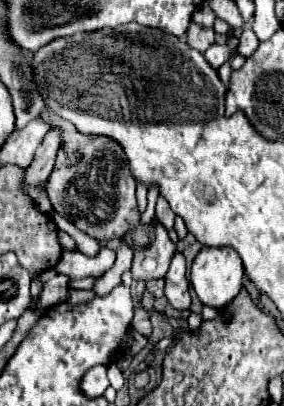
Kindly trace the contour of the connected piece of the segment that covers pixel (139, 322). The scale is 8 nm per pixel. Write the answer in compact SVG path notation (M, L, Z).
M138 308L136 314L134 314L134 320L132 320L132 328L136 332L140 332L142 336L150 334L152 332L152 324L150 324L150 318L148 318L148 312L144 308Z

